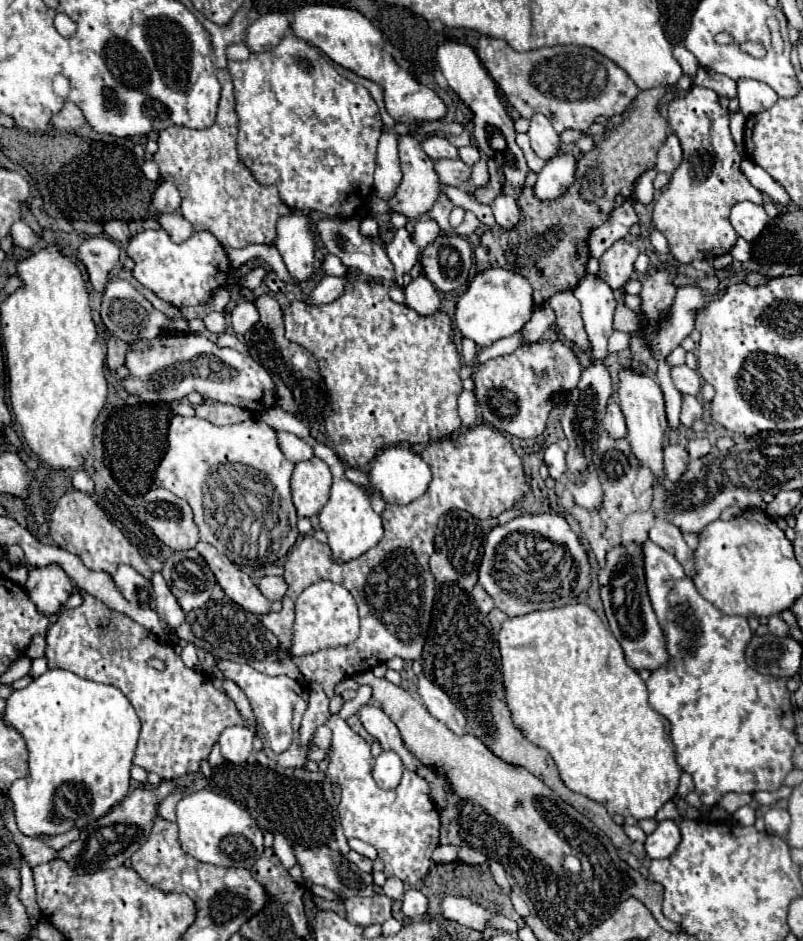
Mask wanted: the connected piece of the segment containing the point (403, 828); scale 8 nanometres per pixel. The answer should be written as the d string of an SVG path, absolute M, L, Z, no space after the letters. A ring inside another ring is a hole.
M331 715L327 725L333 729L333 755L329 759L327 775L341 787L341 803L337 811L345 837L357 837L373 845L383 861L383 873L387 877L399 877L407 885L419 883L427 877L433 863L431 855L439 845L441 827L441 815L429 795L429 785L417 773L405 771L395 789L379 789L371 777L375 759L369 753L369 743L351 731L339 715Z

